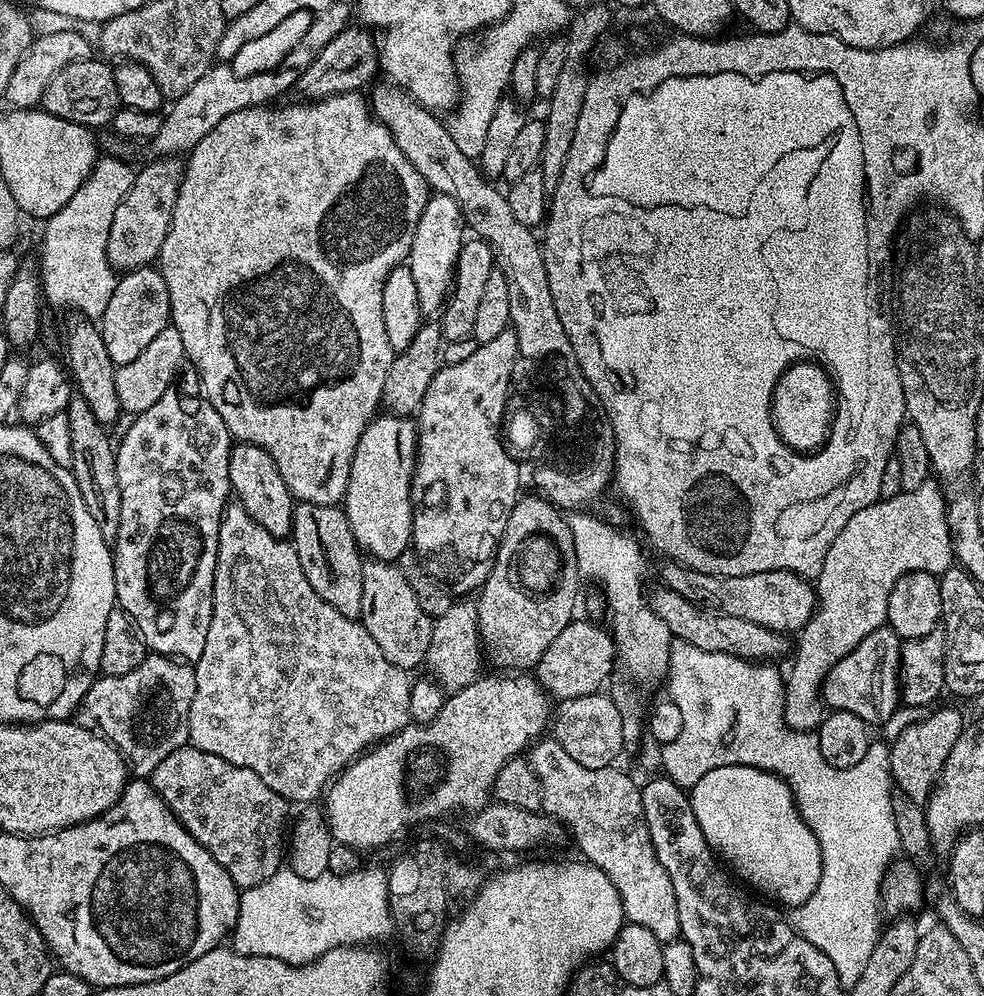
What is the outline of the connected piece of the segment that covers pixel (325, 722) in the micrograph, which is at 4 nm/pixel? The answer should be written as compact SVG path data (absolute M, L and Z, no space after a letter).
M232 502L232 503L229 503L229 505L228 505L228 507L227 507L227 508L225 508L225 509L224 509L224 513L223 513L223 514L222 514L222 518L221 518L221 519L220 519L220 525L219 525L219 526L218 526L218 558L217 558L217 559L216 559L216 565L215 565L215 566L214 566L214 590L213 590L213 591L212 591L212 598L213 598L213 618L212 618L212 621L211 621L211 622L210 622L210 628L209 628L209 629L208 629L208 631L207 631L207 637L206 637L206 648L205 648L205 652L204 652L204 653L203 653L203 654L201 654L201 657L200 657L200 658L198 658L198 659L197 659L197 660L196 660L196 661L194 661L194 667L195 667L195 669L196 669L196 689L195 689L195 690L194 690L194 702L190 702L190 718L189 718L189 719L188 719L188 738L189 738L189 741L190 741L190 744L191 744L191 747L194 747L194 748L197 748L197 749L198 749L198 750L206 750L206 754L218 754L218 758L226 758L226 762L230 762L230 763L231 763L231 764L233 764L233 765L234 765L234 766L242 766L242 767L243 767L243 768L245 768L245 769L246 769L246 770L254 770L254 774L258 774L258 778L262 778L262 782L266 782L266 786L270 786L270 790L274 790L274 791L275 791L275 792L277 792L277 793L278 793L278 794L282 794L282 798L283 798L283 799L284 799L284 800L287 800L287 801L289 801L289 802L291 802L291 803L292 803L292 804L293 804L293 805L296 805L296 804L302 804L302 805L301 805L301 806L304 806L304 805L307 805L307 804L308 804L308 803L309 803L309 802L312 802L312 801L308 801L308 802L307 802L307 800L312 800L312 799L314 799L314 798L315 798L315 796L316 796L316 795L317 795L317 796L316 796L316 799L317 799L317 797L319 797L319 796L320 796L320 795L321 795L321 793L323 793L323 792L324 792L324 791L325 791L325 788L326 788L326 785L327 785L327 784L328 784L328 783L329 783L329 781L331 781L331 780L332 780L332 779L333 779L333 777L335 777L335 776L336 776L336 775L337 775L337 774L339 774L339 772L340 772L340 771L341 771L341 770L343 770L343 768L345 768L345 767L346 767L346 766L347 766L347 764L350 764L350 763L352 763L352 761L353 761L353 760L355 760L355 759L356 759L356 757L357 757L357 756L359 756L359 755L360 755L360 753L361 753L361 752L367 752L367 751L368 751L368 749L369 749L369 748L371 748L371 747L372 747L372 745L373 745L373 744L378 744L378 743L380 743L380 741L382 741L382 740L384 740L384 739L385 739L385 738L387 738L387 736L393 736L393 735L394 735L394 734L395 734L395 733L396 733L396 732L400 732L400 731L401 731L401 730L403 730L403 728L407 728L407 727L408 727L408 725L409 725L409 723L410 723L410 719L409 719L409 716L410 716L410 692L411 692L411 688L412 688L412 683L413 683L413 681L412 681L412 680L411 680L411 679L410 679L410 677L409 677L409 678L408 678L408 676L409 676L409 673L408 673L408 672L407 672L407 671L405 671L405 669L402 669L402 668L399 668L399 667L398 667L398 666L394 666L394 662L390 662L390 658L386 658L386 654L382 654L382 650L378 650L378 642L374 642L374 638L370 638L370 634L369 634L369 633L368 633L368 632L367 632L367 630L366 630L366 629L364 629L364 626L363 626L363 624L361 624L361 623L360 623L360 621L359 621L359 620L351 620L351 619L350 619L350 618L346 618L346 617L345 617L345 616L343 616L343 615L342 615L342 614L338 614L338 610L334 610L334 606L330 606L330 602L322 602L322 598L318 598L318 594L314 594L314 586L310 586L310 581L309 581L309 580L307 580L307 579L306 579L306 574L305 574L305 572L304 572L304 571L302 571L302 562L298 562L298 554L297 554L297 553L296 553L296 548L295 548L295 547L294 547L294 545L293 545L293 544L291 544L291 542L289 542L289 541L288 541L288 540L287 540L287 539L284 539L284 538L281 538L281 537L278 537L278 536L275 536L275 535L274 535L274 534L270 534L270 530L262 530L262 526L258 526L258 522L254 522L254 518L250 518L250 514L248 514L248 513L247 513L247 512L246 512L246 510L245 510L245 509L244 509L244 508L243 508L243 506L241 506L241 505L240 505L240 503L239 503L239 502Z

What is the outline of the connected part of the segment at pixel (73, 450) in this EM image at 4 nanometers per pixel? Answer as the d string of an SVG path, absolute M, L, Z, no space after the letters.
M78 394L70 400L66 415L70 422L70 454L72 455L72 477L78 482L78 494L90 510L90 518L102 530L102 538L115 541L118 534L118 522L122 522L122 498L118 490L118 470L116 469L116 450L114 440L107 436L105 425L94 418L90 406Z

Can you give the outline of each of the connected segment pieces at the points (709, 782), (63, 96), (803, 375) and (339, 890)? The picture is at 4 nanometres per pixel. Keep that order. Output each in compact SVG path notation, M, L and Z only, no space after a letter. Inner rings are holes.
M741 764L718 766L718 770L697 775L690 789L690 799L694 818L698 818L698 826L702 826L702 834L717 857L745 885L753 884L765 892L763 895L769 901L780 906L789 904L789 909L795 910L806 902L806 898L810 898L810 894L814 894L818 878L822 878L822 850L818 846L818 838L814 838L810 826L806 826L798 810L792 797L791 783L776 775L780 774L767 768Z
M99 59L72 62L70 66L58 70L58 74L50 78L50 86L46 86L39 107L58 118L66 118L66 122L80 124L83 128L107 129L122 105L118 98L118 86L114 82L113 65Z
M806 356L802 361L788 362L788 370L784 374L777 374L770 390L770 406L774 410L768 418L770 426L774 428L774 436L778 444L794 444L796 448L816 450L824 442L832 440L832 422L836 412L836 390L834 378L828 366L814 358Z
M281 866L266 882L241 891L230 947L239 956L278 958L299 966L335 948L376 942L372 940L393 928L388 906L388 874L383 867L306 879L294 874L289 867Z

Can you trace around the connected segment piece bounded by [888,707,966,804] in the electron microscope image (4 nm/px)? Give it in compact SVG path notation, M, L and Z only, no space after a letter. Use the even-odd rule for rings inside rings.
M940 708L932 712L921 724L912 724L900 732L896 741L891 741L888 761L892 767L892 779L895 787L906 798L916 804L924 804L932 792L932 786L940 776L946 758L950 758L950 750L954 750L954 742L962 734L966 717L956 708Z

